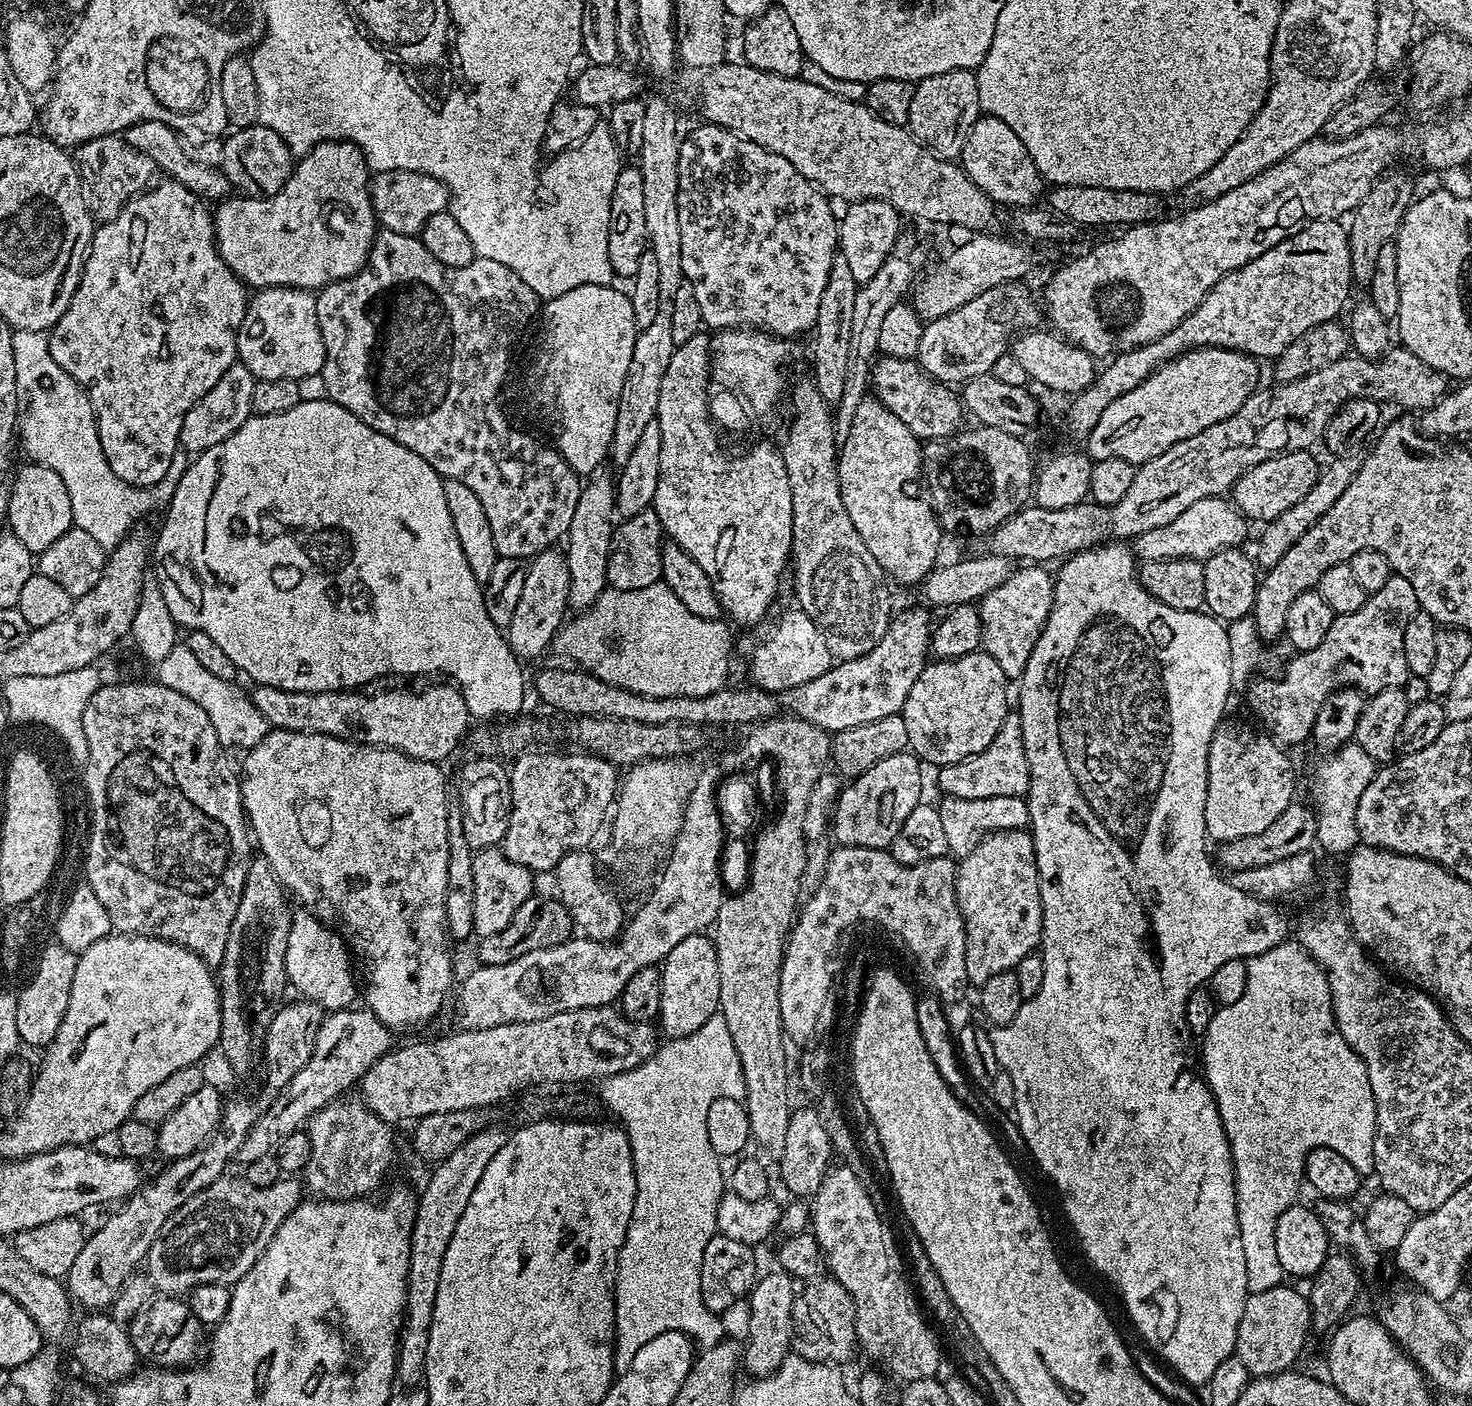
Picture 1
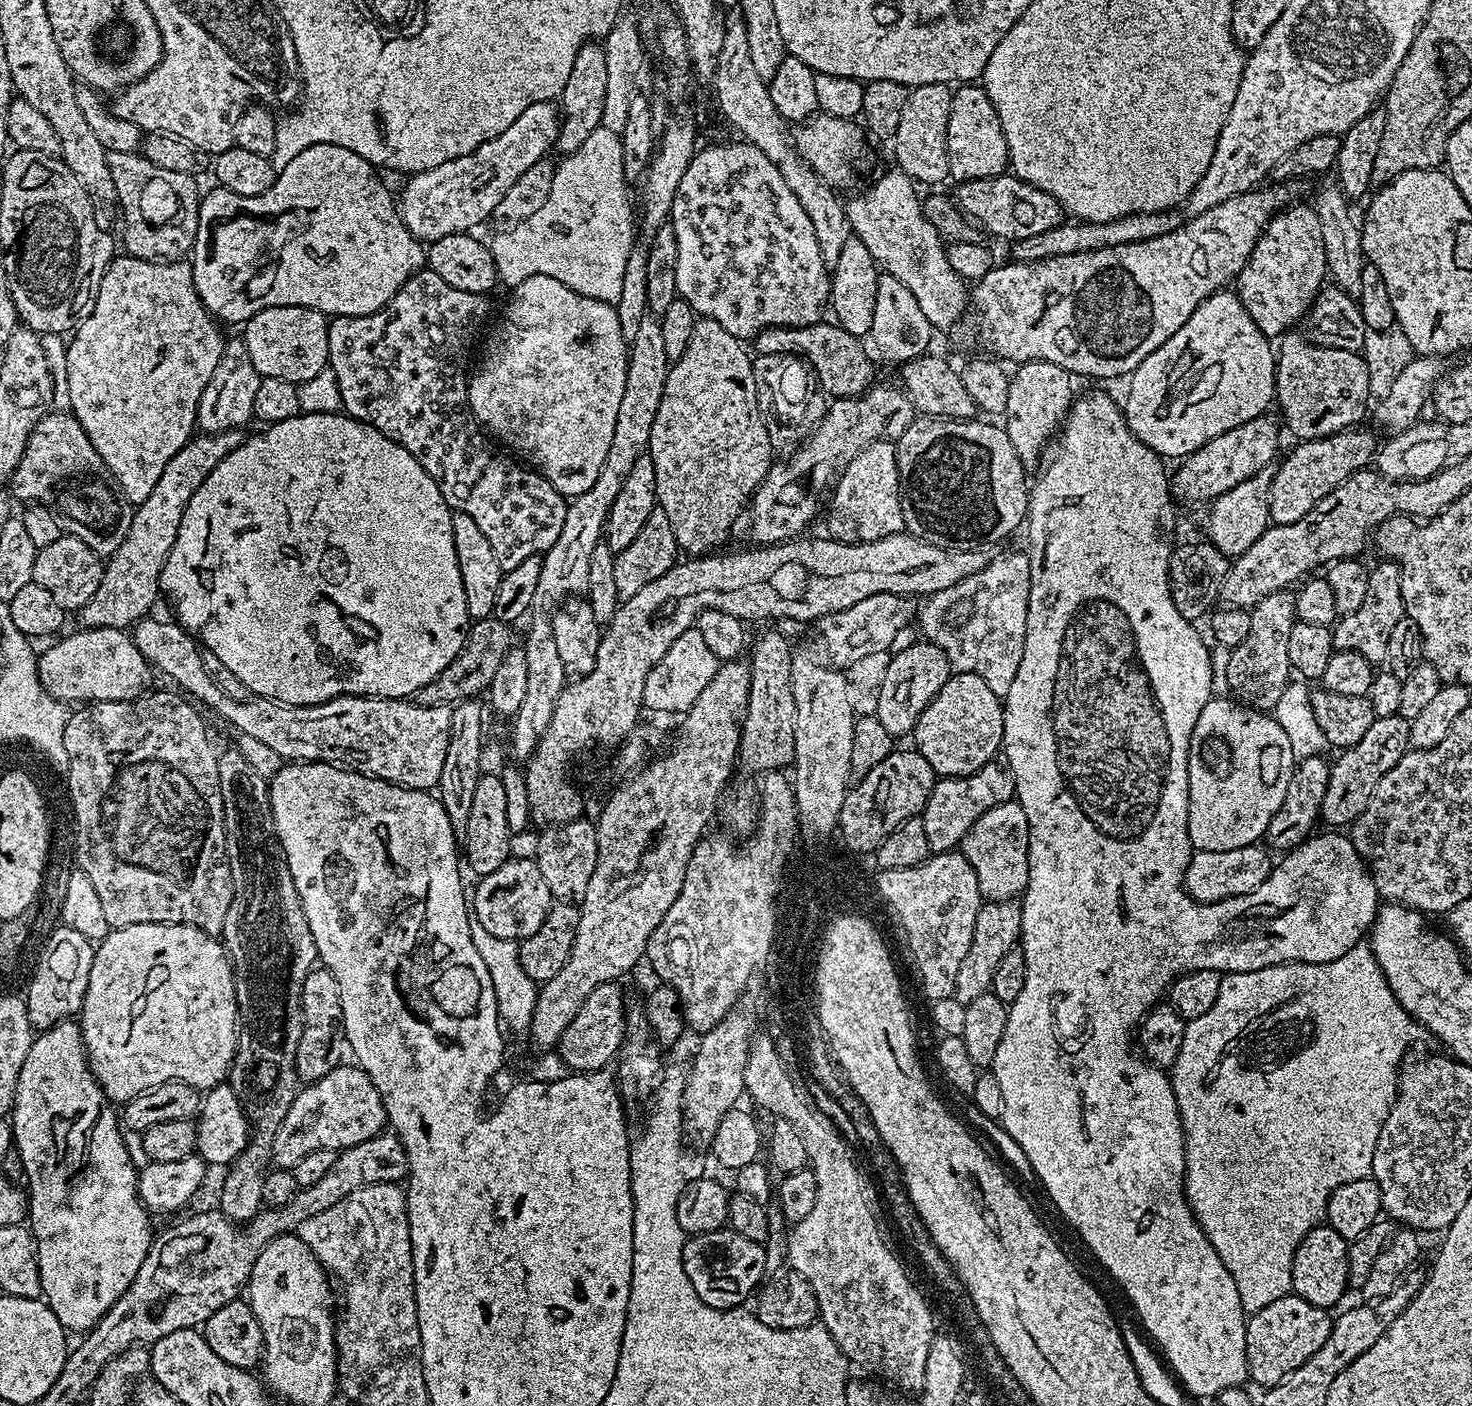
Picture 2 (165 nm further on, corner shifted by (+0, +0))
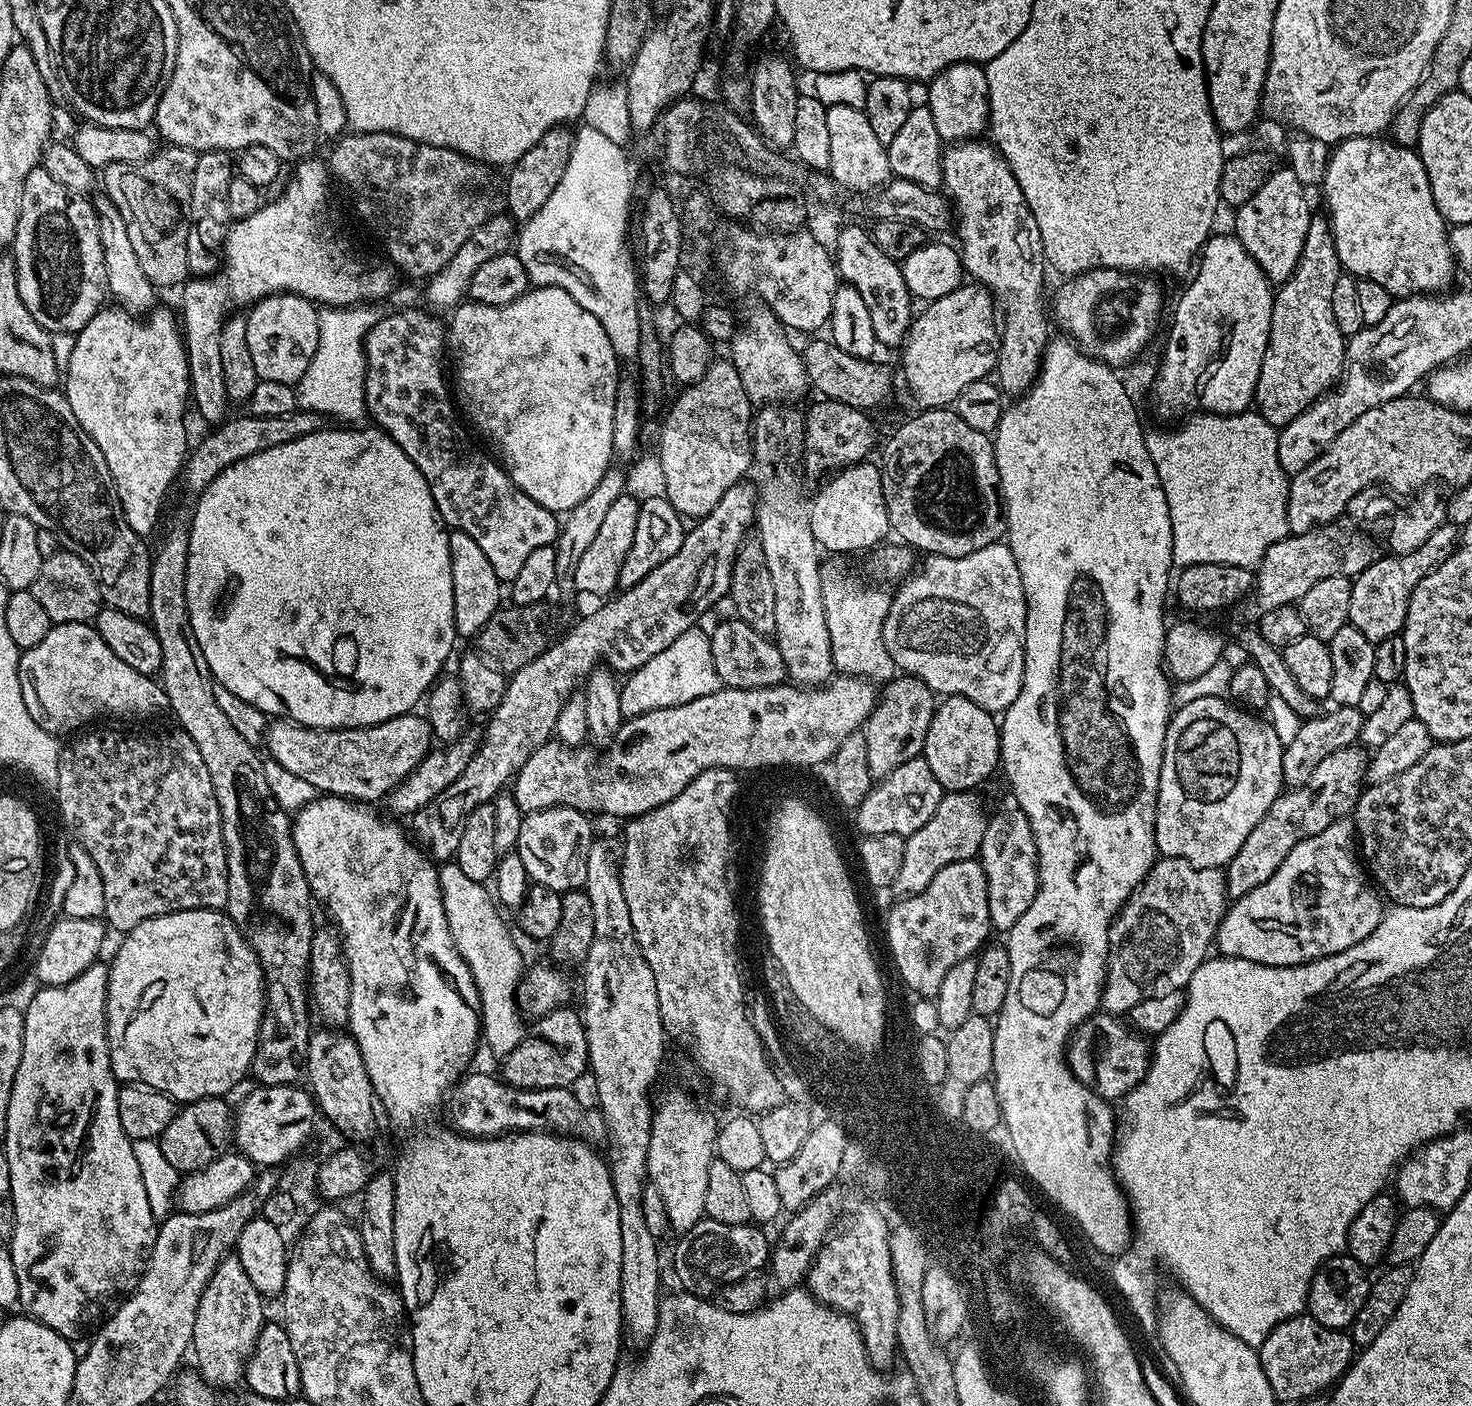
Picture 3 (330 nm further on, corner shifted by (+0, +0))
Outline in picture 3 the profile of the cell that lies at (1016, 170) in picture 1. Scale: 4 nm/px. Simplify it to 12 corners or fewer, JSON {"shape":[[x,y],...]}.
{"shape":[[979,63],[933,76],[926,107],[945,145],[989,131],[990,94]]}

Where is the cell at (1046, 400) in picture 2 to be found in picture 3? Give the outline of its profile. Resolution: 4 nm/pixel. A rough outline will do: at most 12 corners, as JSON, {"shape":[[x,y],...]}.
{"shape":[[1030,208],[956,218],[965,273],[1000,313],[997,383],[1020,396],[1050,339]]}

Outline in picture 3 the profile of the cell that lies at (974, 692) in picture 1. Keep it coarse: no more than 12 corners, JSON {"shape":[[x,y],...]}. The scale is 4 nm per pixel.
{"shape":[[946,696],[922,758],[945,790],[966,792],[997,771],[998,720]]}

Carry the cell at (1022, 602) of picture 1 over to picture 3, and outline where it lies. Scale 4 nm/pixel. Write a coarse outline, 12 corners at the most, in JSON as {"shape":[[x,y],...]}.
{"shape":[[997,542],[928,556],[884,644],[941,697],[1003,714],[1024,685],[1026,594]]}

